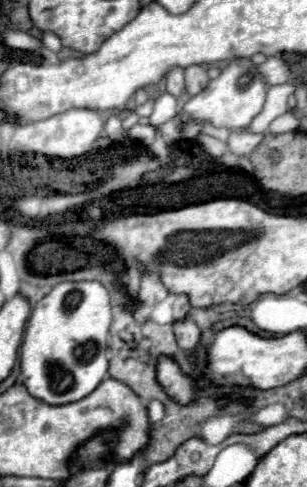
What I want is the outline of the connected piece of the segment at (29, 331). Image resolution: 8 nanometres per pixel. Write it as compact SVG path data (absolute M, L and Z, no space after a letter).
M97 280L55 284L33 308L21 344L21 382L45 404L69 404L91 394L107 374L107 336L111 326L109 290Z

